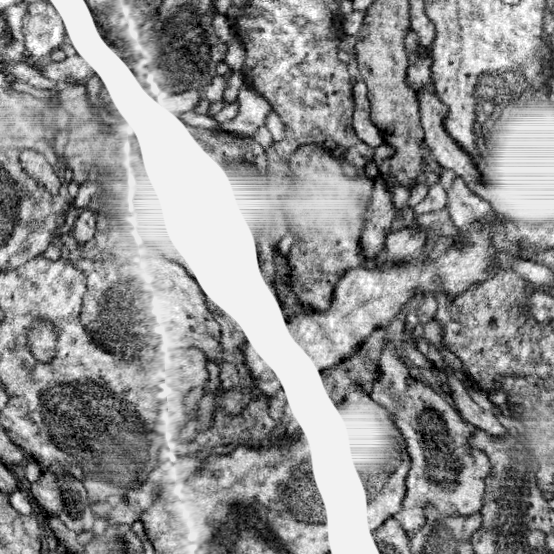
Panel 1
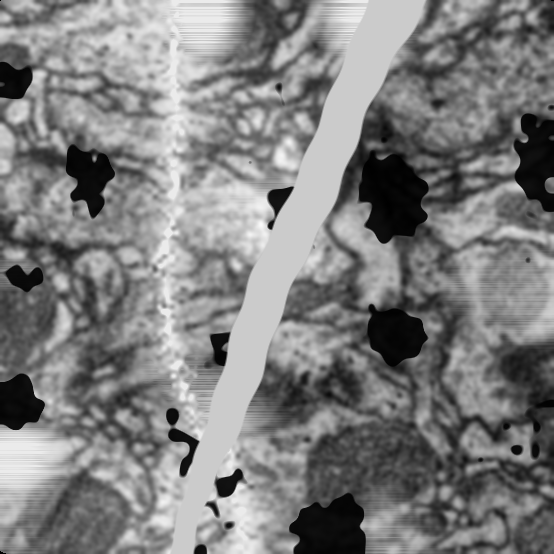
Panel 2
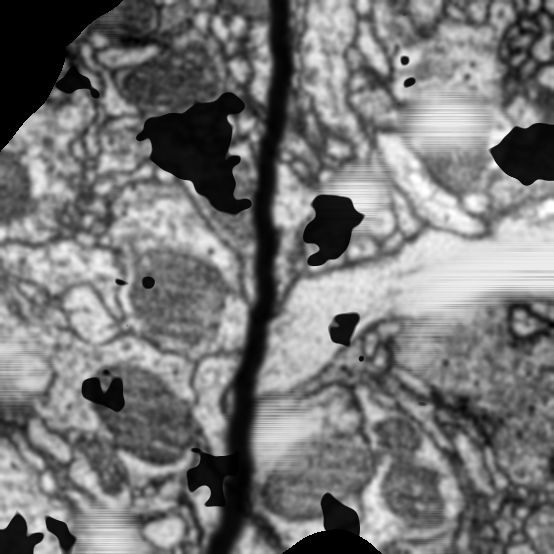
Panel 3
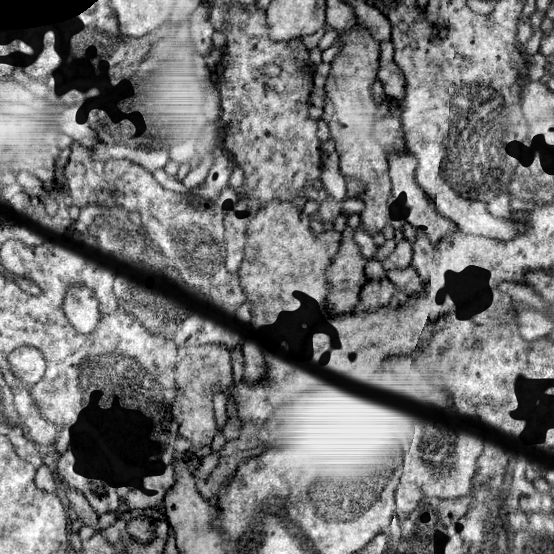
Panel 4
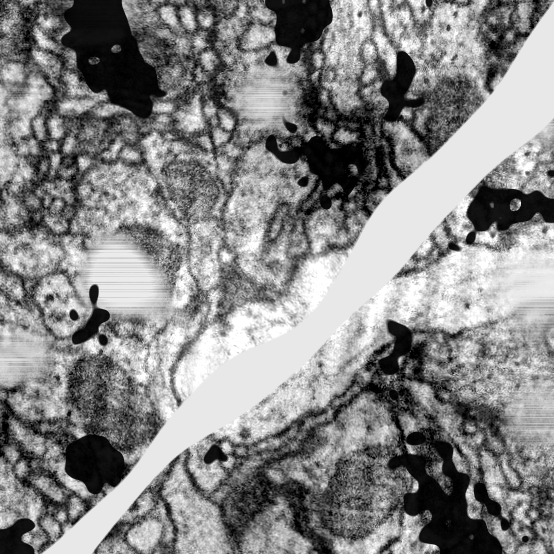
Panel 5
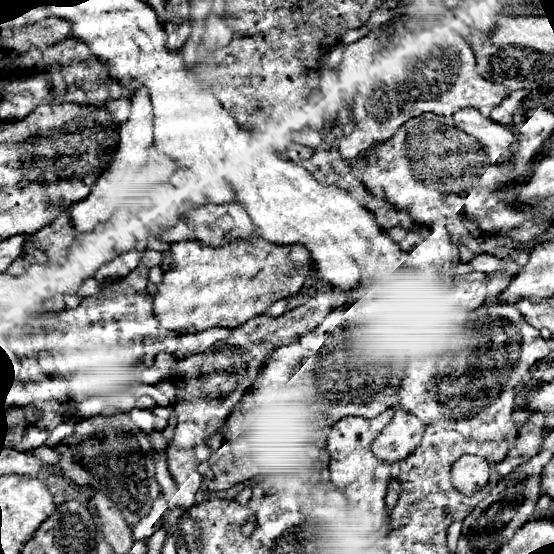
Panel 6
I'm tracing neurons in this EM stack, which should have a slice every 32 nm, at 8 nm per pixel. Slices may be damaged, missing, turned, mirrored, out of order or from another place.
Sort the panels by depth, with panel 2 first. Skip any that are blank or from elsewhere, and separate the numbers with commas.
2, 1, 4, 6, 3, 5

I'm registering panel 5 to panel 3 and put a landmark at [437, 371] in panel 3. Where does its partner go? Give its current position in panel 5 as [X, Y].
[468, 381]

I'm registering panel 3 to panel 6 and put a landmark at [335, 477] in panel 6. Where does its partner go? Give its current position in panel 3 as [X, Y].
[66, 243]

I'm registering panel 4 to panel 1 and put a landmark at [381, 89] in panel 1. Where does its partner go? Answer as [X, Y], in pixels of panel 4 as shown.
[350, 142]

